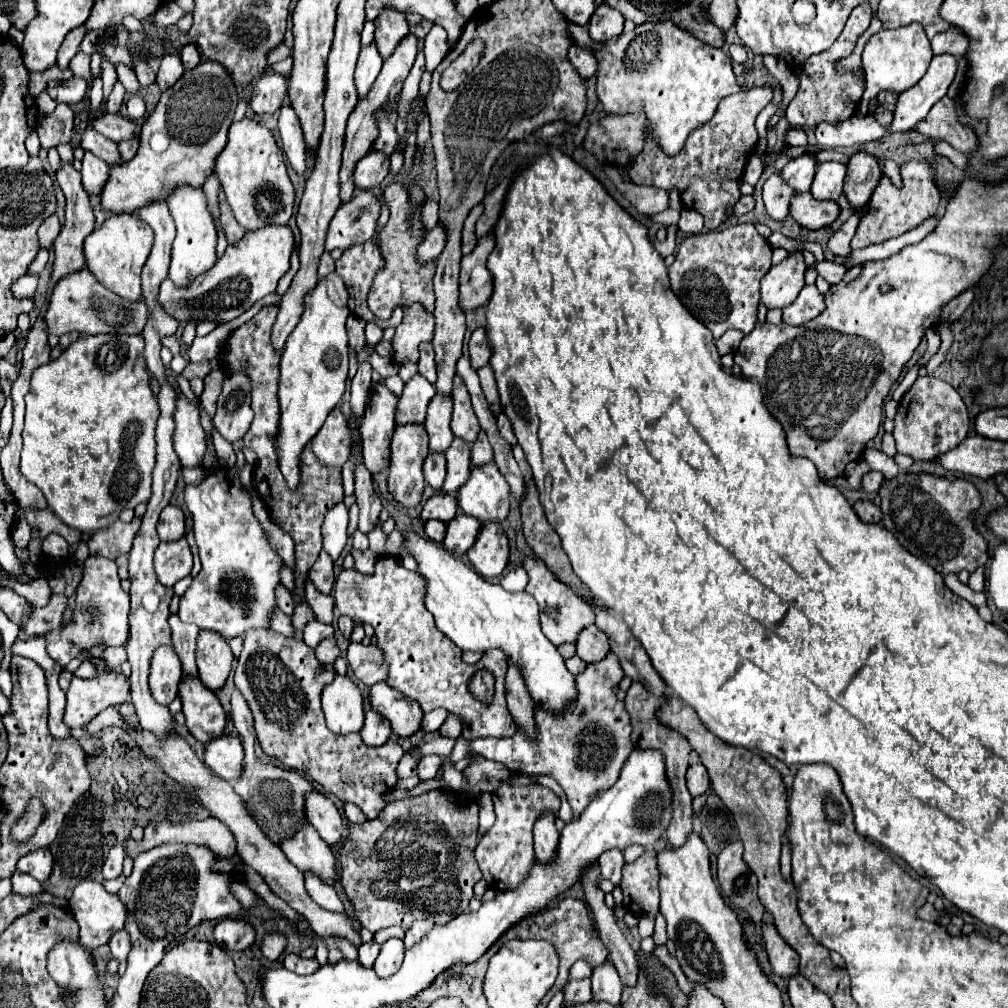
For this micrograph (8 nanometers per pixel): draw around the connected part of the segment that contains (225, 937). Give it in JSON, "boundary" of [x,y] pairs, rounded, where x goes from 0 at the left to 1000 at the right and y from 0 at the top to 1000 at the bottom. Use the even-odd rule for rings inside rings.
{"boundary":[[[224,911],[212,921],[212,931],[226,942],[246,942],[254,935],[254,923],[248,915],[238,911]]]}

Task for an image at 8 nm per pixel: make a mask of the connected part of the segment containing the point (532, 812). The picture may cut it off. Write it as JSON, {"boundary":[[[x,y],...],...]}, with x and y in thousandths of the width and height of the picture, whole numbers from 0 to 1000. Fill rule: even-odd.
{"boundary":[[[500,778],[488,788],[488,794],[490,794],[492,815],[482,827],[476,829],[472,839],[472,855],[484,881],[498,885],[512,881],[514,873],[518,873],[518,869],[522,869],[522,865],[526,863],[526,853],[530,853],[528,817],[538,808],[540,802],[554,804],[556,794],[546,782],[536,778],[528,778],[522,782]]]}

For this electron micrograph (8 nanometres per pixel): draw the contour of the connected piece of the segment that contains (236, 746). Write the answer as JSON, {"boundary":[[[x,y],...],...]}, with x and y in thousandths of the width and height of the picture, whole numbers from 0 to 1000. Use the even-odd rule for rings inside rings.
{"boundary":[[[218,730],[204,738],[204,760],[220,774],[234,774],[240,768],[242,742],[234,730]]]}

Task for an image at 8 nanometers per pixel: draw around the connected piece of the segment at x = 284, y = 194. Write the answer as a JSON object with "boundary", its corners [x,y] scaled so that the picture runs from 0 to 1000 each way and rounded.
{"boundary":[[[250,117],[232,121],[226,131],[226,143],[218,151],[212,171],[240,226],[254,228],[264,222],[286,222],[292,204],[292,185],[286,177],[280,151],[266,127]]]}

